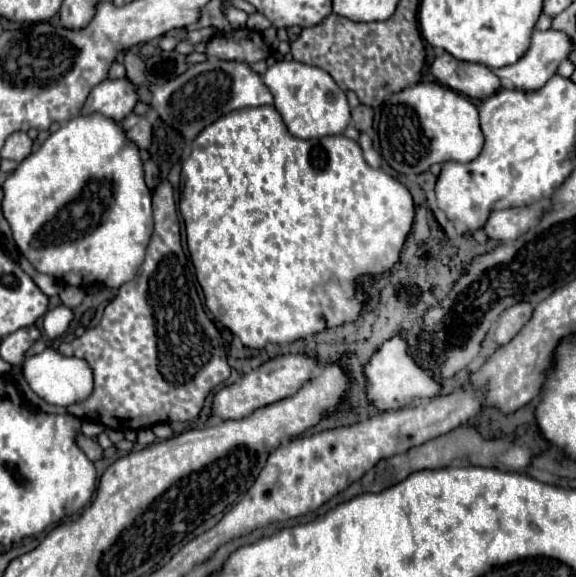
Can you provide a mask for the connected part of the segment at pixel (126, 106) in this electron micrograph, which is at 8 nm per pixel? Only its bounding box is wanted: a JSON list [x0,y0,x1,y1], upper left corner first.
[81,78,139,122]

